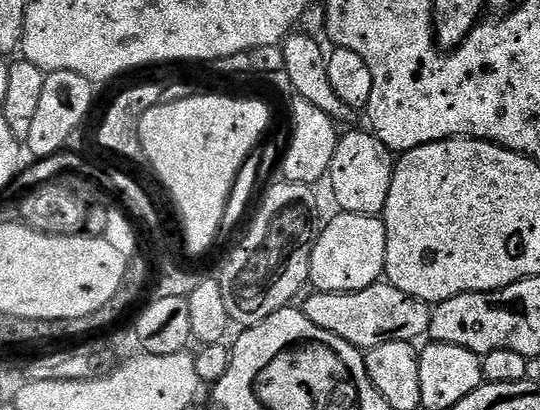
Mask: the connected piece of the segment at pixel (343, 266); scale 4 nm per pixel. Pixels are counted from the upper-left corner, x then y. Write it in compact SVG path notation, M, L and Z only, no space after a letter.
M337 213L337 218L327 219L326 225L316 235L314 252L310 260L308 277L317 291L330 294L349 294L351 290L370 288L384 278L386 264L386 228L379 217L370 214Z

